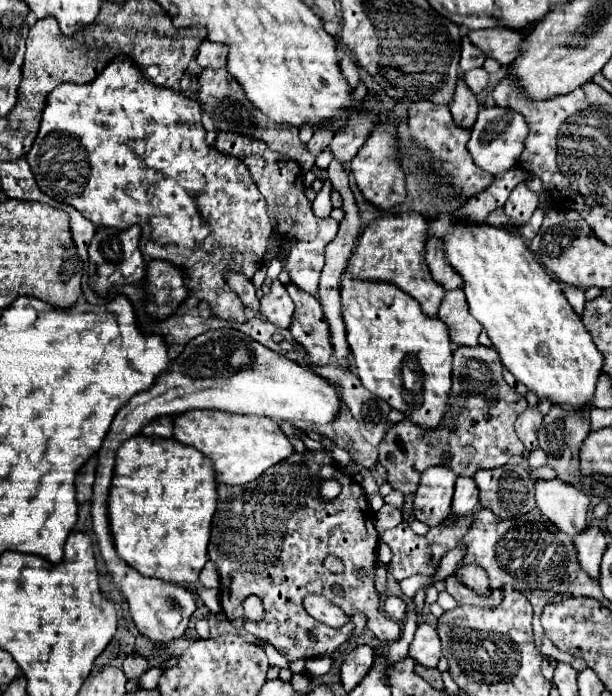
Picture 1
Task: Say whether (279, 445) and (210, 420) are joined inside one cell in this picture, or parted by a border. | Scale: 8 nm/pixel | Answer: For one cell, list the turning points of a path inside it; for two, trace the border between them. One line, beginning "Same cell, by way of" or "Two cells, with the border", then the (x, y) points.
Same cell, by way of (229, 443)

